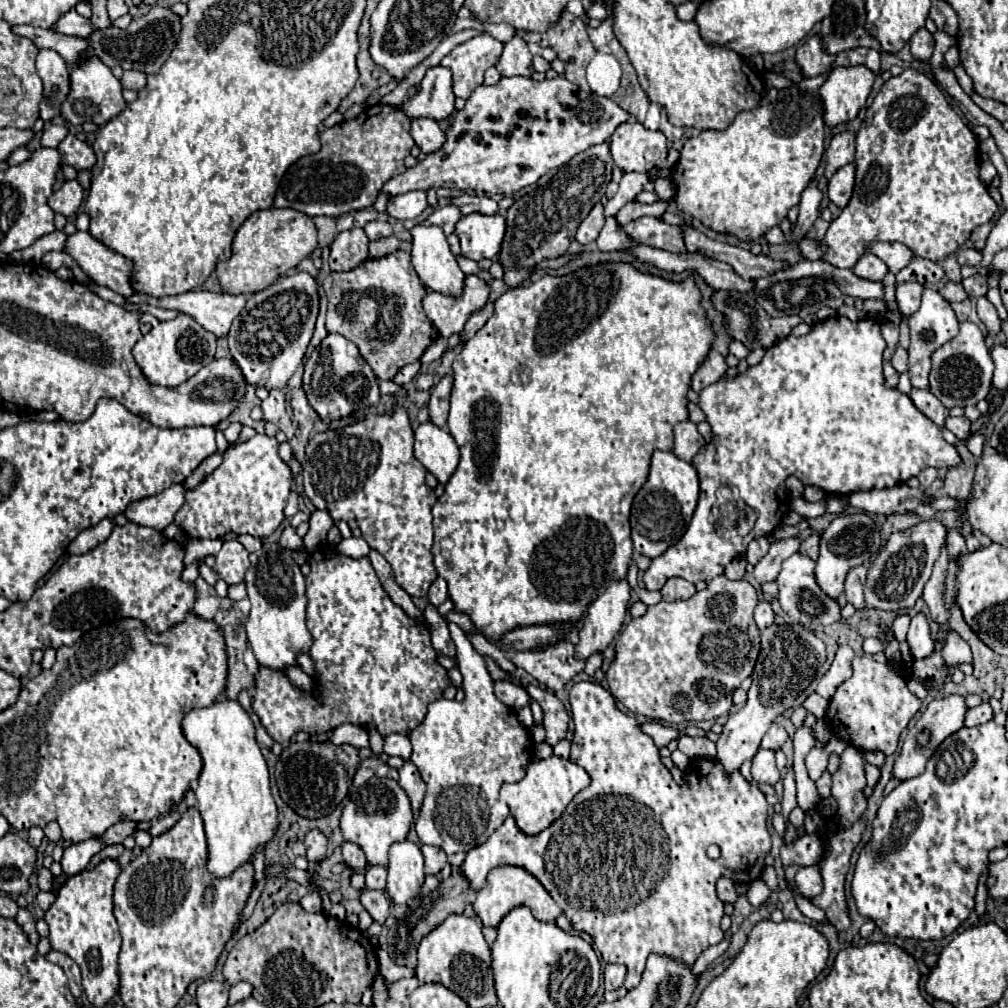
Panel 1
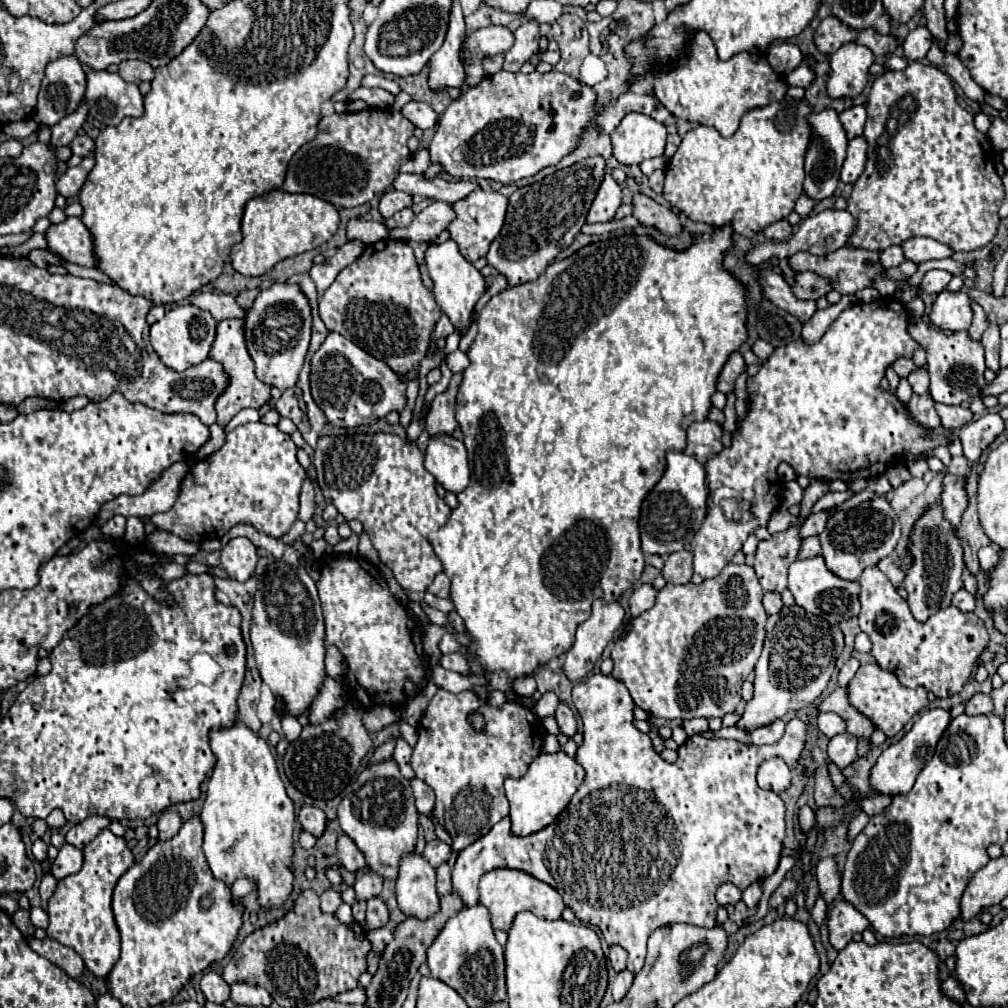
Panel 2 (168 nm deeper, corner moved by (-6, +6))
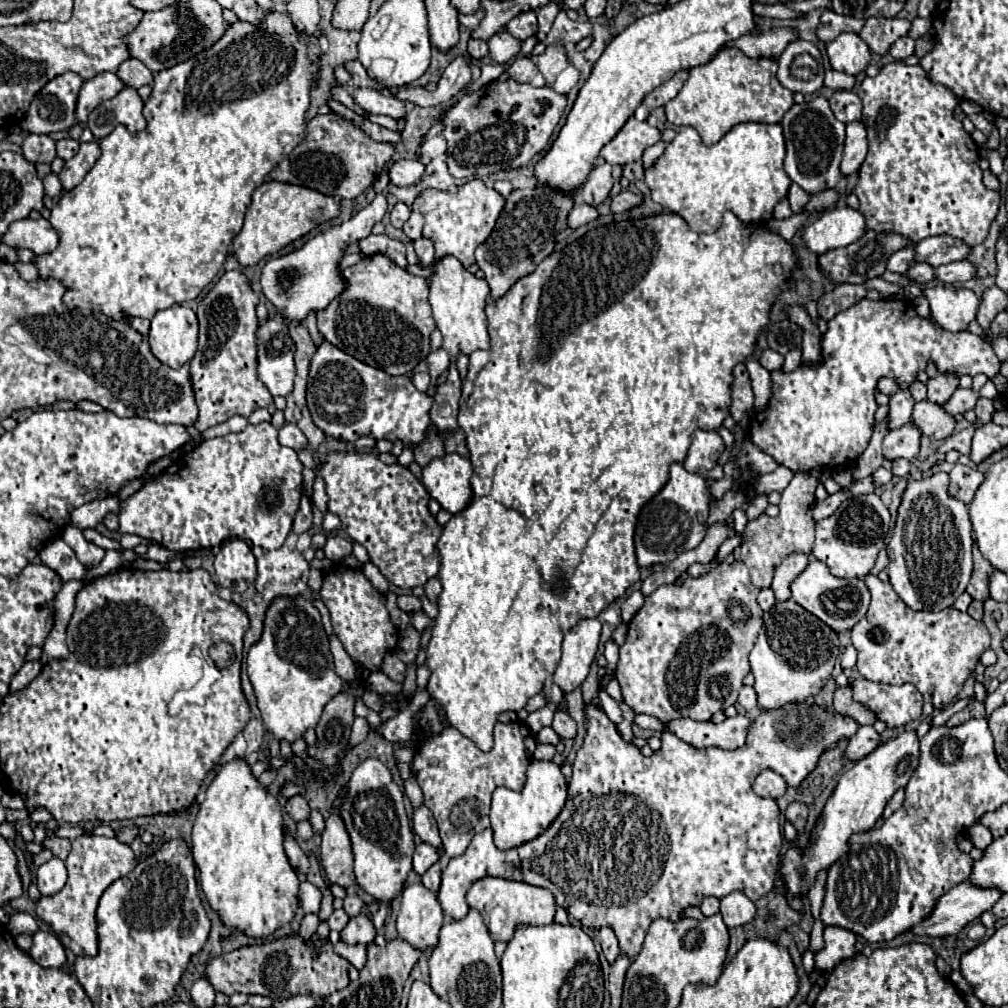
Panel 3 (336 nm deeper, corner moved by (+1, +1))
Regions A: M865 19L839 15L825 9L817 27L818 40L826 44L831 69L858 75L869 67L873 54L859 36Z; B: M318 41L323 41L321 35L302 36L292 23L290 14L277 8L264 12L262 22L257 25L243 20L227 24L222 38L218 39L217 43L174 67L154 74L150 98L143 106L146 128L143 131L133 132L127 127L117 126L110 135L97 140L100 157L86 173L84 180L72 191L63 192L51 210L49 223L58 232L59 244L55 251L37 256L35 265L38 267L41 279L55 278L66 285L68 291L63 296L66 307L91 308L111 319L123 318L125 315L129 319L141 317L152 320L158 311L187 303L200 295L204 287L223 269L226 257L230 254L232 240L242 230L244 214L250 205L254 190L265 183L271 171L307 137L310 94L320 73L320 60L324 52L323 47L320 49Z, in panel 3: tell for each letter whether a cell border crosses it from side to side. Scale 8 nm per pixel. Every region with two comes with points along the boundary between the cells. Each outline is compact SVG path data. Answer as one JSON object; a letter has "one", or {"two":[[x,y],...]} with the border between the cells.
{"A":{"two":[[858,34],[855,32],[841,32],[826,45]]},"B":"one"}

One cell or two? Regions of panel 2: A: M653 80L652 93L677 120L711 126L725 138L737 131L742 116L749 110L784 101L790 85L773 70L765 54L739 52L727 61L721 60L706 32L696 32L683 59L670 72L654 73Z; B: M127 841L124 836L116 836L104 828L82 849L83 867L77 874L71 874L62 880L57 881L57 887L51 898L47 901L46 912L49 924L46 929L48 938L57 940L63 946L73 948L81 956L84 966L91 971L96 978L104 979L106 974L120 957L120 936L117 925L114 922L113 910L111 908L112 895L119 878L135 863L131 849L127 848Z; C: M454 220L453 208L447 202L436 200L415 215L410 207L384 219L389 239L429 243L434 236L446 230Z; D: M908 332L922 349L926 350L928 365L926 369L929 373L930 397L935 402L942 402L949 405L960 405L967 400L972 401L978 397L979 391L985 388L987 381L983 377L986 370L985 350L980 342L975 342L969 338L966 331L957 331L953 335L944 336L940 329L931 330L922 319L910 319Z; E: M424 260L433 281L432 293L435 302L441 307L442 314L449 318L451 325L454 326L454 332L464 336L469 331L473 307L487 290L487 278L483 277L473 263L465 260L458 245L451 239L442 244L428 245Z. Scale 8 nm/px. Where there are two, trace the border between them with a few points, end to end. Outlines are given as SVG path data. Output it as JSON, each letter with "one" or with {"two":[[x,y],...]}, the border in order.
{"A":"one","B":"one","C":{"two":[[416,215],[406,225],[389,229]]},"D":"one","E":"one"}

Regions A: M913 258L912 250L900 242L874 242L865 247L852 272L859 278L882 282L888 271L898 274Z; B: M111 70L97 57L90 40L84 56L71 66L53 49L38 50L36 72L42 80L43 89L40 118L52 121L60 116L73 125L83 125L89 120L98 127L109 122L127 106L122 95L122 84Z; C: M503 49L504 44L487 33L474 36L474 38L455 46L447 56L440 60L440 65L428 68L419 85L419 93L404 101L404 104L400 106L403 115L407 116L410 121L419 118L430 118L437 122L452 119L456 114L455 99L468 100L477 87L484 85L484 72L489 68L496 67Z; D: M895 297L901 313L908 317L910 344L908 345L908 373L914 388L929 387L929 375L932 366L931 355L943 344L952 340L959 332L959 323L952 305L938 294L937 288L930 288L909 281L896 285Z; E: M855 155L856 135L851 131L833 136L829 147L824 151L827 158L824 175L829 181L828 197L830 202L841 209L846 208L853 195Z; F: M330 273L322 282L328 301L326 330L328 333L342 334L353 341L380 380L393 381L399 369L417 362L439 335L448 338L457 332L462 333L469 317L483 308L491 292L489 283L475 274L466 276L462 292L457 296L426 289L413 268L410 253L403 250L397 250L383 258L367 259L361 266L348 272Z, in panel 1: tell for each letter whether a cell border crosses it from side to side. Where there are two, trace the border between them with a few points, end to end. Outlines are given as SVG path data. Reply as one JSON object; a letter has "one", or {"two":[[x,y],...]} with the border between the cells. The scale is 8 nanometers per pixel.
{"A":{"two":[[864,253],[875,255],[888,270]]},"B":{"two":[[71,66],[67,76],[67,92],[58,108],[60,115]]},"C":{"two":[[439,65],[443,65],[451,72],[451,89],[456,97]]},"D":{"two":[[925,286],[919,297],[918,307],[908,317]]},"E":{"two":[[853,163],[843,165],[830,180]]},"F":{"two":[[428,289],[422,298],[421,305],[429,321],[439,334]]}}

